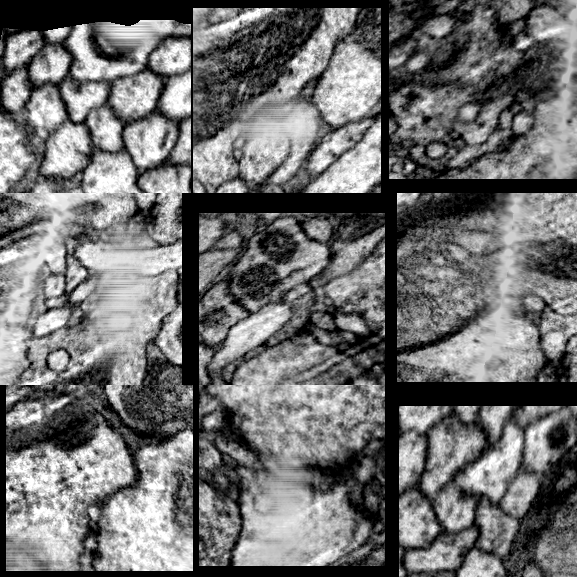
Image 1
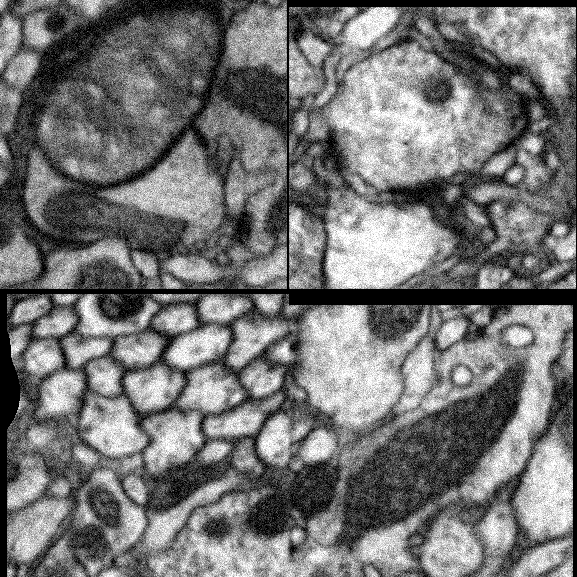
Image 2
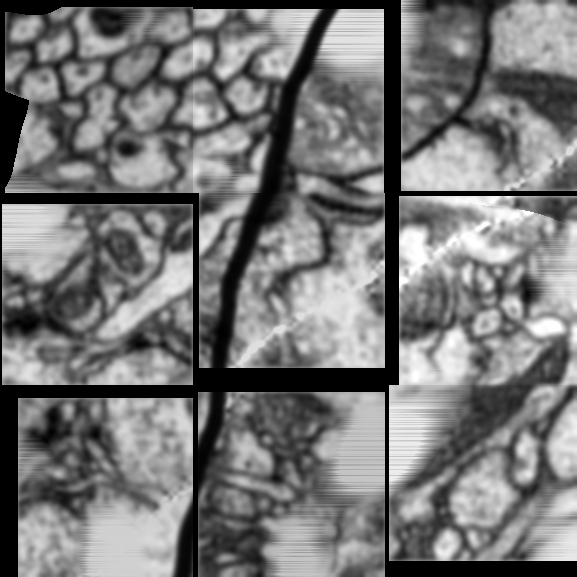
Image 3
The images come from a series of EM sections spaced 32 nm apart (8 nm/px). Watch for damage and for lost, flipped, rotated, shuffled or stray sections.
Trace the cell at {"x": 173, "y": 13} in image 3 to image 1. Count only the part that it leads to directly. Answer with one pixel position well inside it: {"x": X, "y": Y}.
{"x": 175, "y": 56}

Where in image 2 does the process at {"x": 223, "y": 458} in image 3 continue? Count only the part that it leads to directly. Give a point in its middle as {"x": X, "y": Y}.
{"x": 536, "y": 175}

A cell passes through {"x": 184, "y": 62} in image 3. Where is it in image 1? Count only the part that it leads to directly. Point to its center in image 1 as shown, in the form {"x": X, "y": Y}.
{"x": 403, "y": 468}

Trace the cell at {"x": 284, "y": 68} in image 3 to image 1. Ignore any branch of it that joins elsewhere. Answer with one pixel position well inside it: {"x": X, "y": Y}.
{"x": 494, "y": 474}

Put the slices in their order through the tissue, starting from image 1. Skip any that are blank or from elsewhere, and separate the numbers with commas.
1, 2, 3

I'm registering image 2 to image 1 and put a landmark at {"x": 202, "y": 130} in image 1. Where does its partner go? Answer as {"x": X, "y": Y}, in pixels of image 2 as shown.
{"x": 375, "y": 521}

